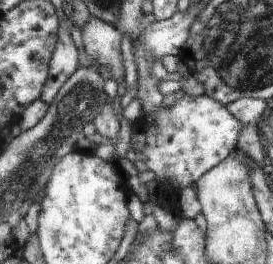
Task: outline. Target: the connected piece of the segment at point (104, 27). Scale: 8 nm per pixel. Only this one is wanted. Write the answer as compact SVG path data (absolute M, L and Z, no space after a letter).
M101 19L89 20L82 29L82 39L88 55L107 67L118 83L126 81L121 50L124 34L118 26Z

